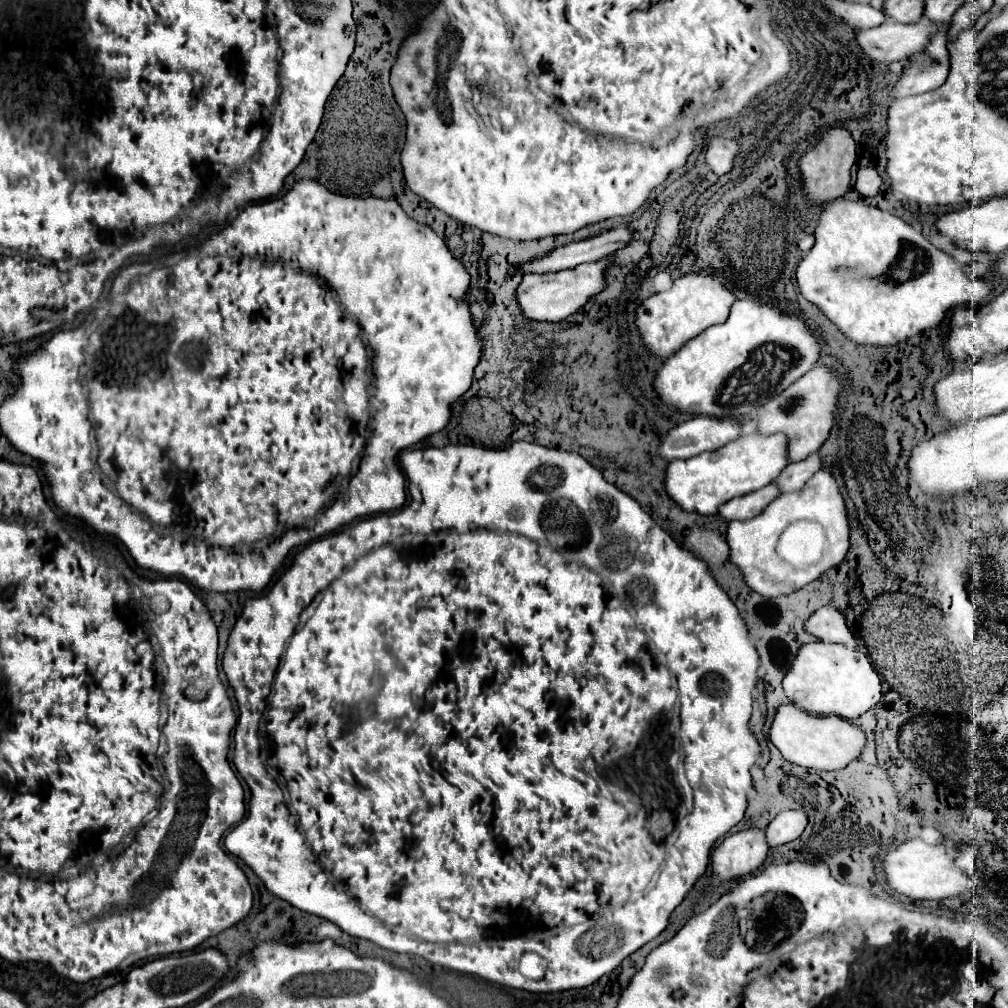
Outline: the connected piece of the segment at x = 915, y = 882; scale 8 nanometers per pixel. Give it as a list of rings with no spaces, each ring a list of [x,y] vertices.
[[[906,839],[902,843],[896,843],[896,847],[888,849],[886,853],[880,855],[880,863],[886,875],[886,883],[912,899],[946,899],[954,897],[958,893],[968,893],[970,887],[974,885],[972,877],[958,869],[952,861],[952,857],[946,853],[944,845],[928,845],[922,839]]]

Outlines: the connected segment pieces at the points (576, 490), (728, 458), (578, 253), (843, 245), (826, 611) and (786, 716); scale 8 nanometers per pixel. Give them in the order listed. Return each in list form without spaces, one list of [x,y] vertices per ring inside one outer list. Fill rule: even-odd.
[[[514,441],[514,443],[510,443],[510,447],[506,447],[506,449],[488,449],[488,447],[478,447],[478,445],[462,445],[462,447],[460,447],[460,445],[446,445],[446,447],[426,447],[426,449],[414,449],[414,451],[402,451],[402,453],[400,453],[400,457],[398,457],[398,463],[400,463],[400,467],[402,467],[402,471],[406,471],[406,477],[408,477],[408,491],[410,491],[410,503],[406,503],[406,505],[404,505],[404,507],[402,507],[402,511],[398,511],[398,509],[396,509],[396,511],[388,511],[388,513],[380,513],[380,515],[372,515],[372,517],[366,517],[366,519],[362,519],[362,521],[358,521],[358,523],[354,523],[354,525],[348,525],[348,527],[344,527],[344,529],[342,529],[342,531],[338,531],[338,533],[332,533],[332,535],[326,535],[326,537],[322,537],[322,539],[318,539],[318,541],[314,541],[314,543],[310,543],[310,545],[306,545],[306,547],[304,547],[304,549],[300,549],[300,551],[298,551],[298,553],[296,553],[296,555],[294,555],[294,559],[292,559],[292,565],[290,565],[290,567],[288,567],[288,569],[286,569],[286,571],[284,571],[284,573],[282,573],[282,575],[280,575],[280,577],[278,577],[278,581],[276,581],[276,583],[274,583],[274,585],[272,585],[272,589],[270,589],[270,593],[266,593],[266,595],[264,595],[264,597],[260,597],[260,599],[250,599],[250,601],[248,601],[248,603],[246,603],[246,605],[244,605],[244,609],[242,609],[242,615],[240,615],[240,617],[238,617],[238,621],[236,621],[236,625],[234,625],[234,629],[232,629],[232,633],[230,633],[230,639],[228,639],[228,649],[226,649],[226,653],[224,653],[224,659],[222,659],[222,669],[224,669],[224,673],[226,673],[226,677],[228,677],[228,681],[230,681],[230,685],[232,685],[232,687],[234,687],[234,695],[236,695],[236,701],[238,701],[238,721],[236,721],[236,727],[234,727],[234,759],[232,759],[232,761],[234,761],[234,765],[236,765],[236,769],[238,769],[238,773],[240,773],[240,775],[242,775],[242,779],[244,779],[244,781],[246,781],[246,783],[248,783],[248,787],[250,787],[250,791],[252,791],[252,799],[250,799],[250,809],[248,809],[248,817],[246,817],[246,819],[244,819],[244,821],[240,821],[240,823],[238,823],[238,827],[234,827],[234,829],[232,829],[232,831],[230,831],[230,833],[228,833],[228,835],[226,835],[226,839],[224,839],[224,845],[226,845],[226,849],[228,849],[228,851],[230,851],[230,853],[232,853],[232,855],[236,855],[236,857],[238,857],[238,859],[242,859],[242,861],[244,861],[244,863],[246,863],[246,865],[248,865],[248,867],[250,867],[250,869],[252,869],[252,871],[254,871],[254,873],[256,873],[256,875],[258,875],[258,877],[260,877],[260,879],[262,879],[262,881],[264,881],[264,885],[266,885],[266,889],[268,889],[268,891],[272,891],[272,893],[274,893],[274,895],[276,895],[276,897],[280,897],[280,899],[284,899],[284,901],[288,901],[288,903],[290,903],[290,905],[294,905],[294,907],[296,907],[296,909],[300,909],[300,911],[306,911],[306,913],[312,913],[312,915],[316,915],[316,917],[322,917],[322,919],[328,919],[328,921],[332,921],[332,923],[336,923],[336,925],[338,925],[338,927],[340,927],[340,929],[344,929],[344,931],[346,931],[346,933],[348,933],[348,935],[352,935],[352,937],[360,937],[360,939],[368,939],[368,941],[372,941],[372,943],[376,943],[376,945],[380,945],[380,947],[384,947],[384,949],[388,949],[388,951],[396,951],[396,953],[410,953],[410,955],[418,955],[418,957],[424,957],[424,959],[426,959],[426,961],[430,961],[430,963],[436,963],[436,965],[442,965],[442,967],[448,967],[448,969],[454,969],[454,971],[462,971],[462,973],[472,973],[472,975],[478,975],[478,977],[482,977],[482,979],[486,979],[486,981],[494,981],[494,983],[500,983],[500,985],[508,985],[508,987],[514,987],[514,989],[524,989],[524,991],[532,991],[532,993],[554,993],[554,991],[566,991],[566,989],[580,989],[580,987],[586,987],[586,985],[592,985],[592,983],[594,983],[594,981],[598,981],[598,979],[600,979],[600,977],[602,977],[602,975],[606,975],[606,973],[610,973],[610,971],[612,971],[612,969],[616,969],[616,967],[618,967],[618,965],[620,965],[620,963],[622,963],[622,961],[624,961],[624,959],[626,959],[626,957],[628,957],[628,955],[632,955],[632,953],[634,953],[634,951],[638,951],[638,949],[640,949],[640,947],[642,947],[642,945],[644,945],[644,943],[648,943],[648,941],[652,941],[652,939],[654,939],[654,937],[656,937],[656,935],[660,935],[660,933],[662,933],[662,931],[664,931],[664,929],[666,929],[666,925],[668,925],[668,917],[670,917],[670,913],[672,913],[672,911],[674,911],[674,909],[676,909],[676,907],[678,907],[678,905],[680,905],[680,903],[682,903],[682,899],[684,899],[684,897],[686,897],[686,893],[688,893],[688,891],[690,891],[690,889],[692,889],[692,885],[694,885],[694,883],[696,883],[696,879],[698,879],[698,877],[700,877],[700,875],[702,875],[702,873],[704,873],[704,871],[706,871],[706,867],[708,867],[708,853],[710,853],[710,849],[712,849],[712,845],[714,845],[714,843],[716,843],[716,841],[718,841],[718,839],[720,839],[720,837],[722,837],[722,835],[726,835],[726,833],[728,833],[728,831],[730,831],[730,829],[732,829],[732,827],[734,827],[734,825],[736,825],[736,823],[740,823],[740,821],[742,821],[742,817],[744,817],[744,811],[746,811],[746,793],[748,793],[748,791],[750,791],[750,789],[752,789],[752,779],[750,779],[750,767],[752,767],[752,765],[754,765],[754,763],[756,763],[756,755],[758,755],[758,753],[760,753],[760,745],[758,745],[758,741],[756,741],[756,737],[754,737],[754,735],[752,735],[752,733],[750,733],[750,731],[748,731],[748,719],[750,719],[750,713],[752,713],[752,701],[754,701],[754,699],[752,699],[752,691],[754,691],[754,687],[756,687],[756,669],[758,669],[758,655],[756,655],[756,649],[754,649],[754,647],[752,647],[752,641],[750,641],[750,639],[748,639],[748,631],[746,631],[746,627],[744,627],[744,621],[742,621],[742,619],[740,619],[740,615],[738,615],[738,611],[736,611],[736,605],[734,605],[734,603],[732,603],[732,601],[730,601],[730,597],[728,597],[728,595],[726,595],[726,593],[724,593],[724,591],[722,591],[722,589],[720,589],[720,587],[718,587],[718,585],[716,585],[716,581],[714,581],[714,579],[712,579],[712,575],[708,575],[708,567],[704,567],[704,561],[700,561],[700,559],[696,559],[696,557],[694,557],[694,555],[692,555],[692,553],[688,553],[688,551],[684,551],[684,549],[680,549],[680,547],[678,547],[678,545],[676,545],[676,543],[674,543],[674,539],[672,539],[672,537],[670,537],[670,535],[668,535],[668,533],[664,533],[664,531],[662,531],[662,529],[660,529],[660,527],[658,527],[658,525],[656,525],[656,521],[654,521],[654,519],[652,519],[652,517],[650,517],[650,515],[648,515],[648,513],[644,513],[644,509],[642,509],[642,507],[640,507],[640,505],[638,505],[638,503],[636,503],[636,501],[634,501],[634,499],[630,499],[630,497],[628,497],[628,495],[626,495],[626,493],[622,493],[622,491],[618,491],[618,489],[616,489],[616,487],[614,487],[614,485],[610,485],[610,483],[606,483],[606,481],[604,481],[604,477],[602,477],[602,473],[600,473],[600,471],[598,471],[598,469],[590,469],[590,463],[588,463],[588,461],[586,461],[586,459],[584,459],[584,457],[582,457],[582,455],[578,455],[578,453],[572,453],[572,451],[560,451],[560,449],[548,449],[548,447],[542,447],[542,445],[536,445],[536,443],[526,443],[526,441]],[[628,575],[638,575],[638,581],[636,581],[636,579],[634,579],[634,581],[628,581]],[[320,591],[322,591],[322,599],[320,599],[320,603],[318,603],[318,607],[316,607],[316,613],[314,613],[314,617],[310,617],[310,619],[308,619],[308,623],[306,623],[306,625],[304,625],[304,627],[302,627],[302,629],[298,629],[298,631],[294,631],[294,629],[296,629],[296,627],[298,627],[298,615],[300,615],[300,613],[302,613],[302,611],[304,611],[304,609],[306,609],[306,607],[308,607],[308,605],[310,605],[310,603],[312,603],[312,599],[314,599],[314,597],[316,597],[316,593],[320,593]],[[271,691],[272,691],[272,699],[270,699],[270,707],[268,707],[268,713],[266,713],[266,725],[268,725],[268,743],[266,743],[266,747],[268,747],[268,763],[270,763],[270,765],[272,765],[272,767],[274,767],[274,769],[276,769],[276,781],[274,781],[274,779],[272,779],[272,777],[270,777],[270,775],[268,775],[268,771],[266,771],[266,769],[265,769],[265,766],[264,766],[264,763],[263,763],[263,759],[262,759],[262,757],[261,757],[261,756],[264,756],[264,753],[263,753],[263,749],[264,749],[264,744],[262,744],[262,743],[263,743],[263,736],[262,736],[262,734],[261,734],[261,732],[260,732],[260,724],[265,724],[265,720],[264,720],[264,719],[265,719],[265,718],[264,718],[264,716],[263,716],[263,717],[262,717],[262,713],[264,713],[264,709],[266,709],[266,697],[268,697],[268,696],[269,696],[269,694],[270,694],[270,692],[271,692]],[[672,723],[678,723],[678,735],[677,735],[677,736],[676,736],[676,737],[678,737],[678,740],[679,740],[679,741],[680,741],[680,746],[681,746],[681,748],[682,748],[682,749],[683,749],[683,751],[684,751],[684,756],[682,756],[682,763],[672,763],[672,765],[670,765],[670,755],[672,755],[672,753],[674,753],[674,747],[676,747],[676,741],[674,741],[674,739],[672,739],[672,733],[670,733],[670,725],[672,725]],[[610,755],[612,755],[612,759],[614,759],[614,761],[620,761],[620,763],[616,763],[616,769],[612,769],[612,771],[620,771],[620,775],[608,775],[608,777],[606,777],[606,779],[604,779],[604,777],[602,777],[602,775],[600,775],[600,761],[606,761],[606,759],[608,759],[608,761],[610,761]],[[676,765],[678,765],[678,769],[682,769],[682,775],[684,775],[684,779],[686,779],[686,781],[688,781],[688,783],[690,783],[690,787],[691,787],[691,788],[690,788],[690,791],[688,791],[688,793],[686,793],[686,799],[688,799],[688,805],[678,805],[678,807],[676,807],[676,809],[675,809],[675,813],[674,813],[674,807],[670,807],[670,805],[674,805],[674,801],[672,801],[672,799],[676,799],[676,795],[672,795],[672,793],[668,793],[668,789],[666,789],[666,787],[672,787],[672,767],[676,767]],[[600,777],[602,777],[602,781],[604,781],[604,783],[608,783],[608,785],[606,785],[606,789],[602,789],[602,791],[600,791]],[[677,821],[680,821],[680,822],[681,822],[681,826],[676,826],[676,823],[677,823]],[[670,823],[672,823],[672,829],[674,829],[674,831],[672,831],[672,833],[670,833],[670,835],[668,835],[668,837],[666,837],[666,833],[664,833],[664,835],[662,835],[662,829],[666,829],[666,827],[668,827],[668,825],[670,825]],[[662,851],[666,851],[666,855],[664,855],[664,857],[666,857],[666,859],[664,859],[664,869],[660,869],[660,873],[658,873],[658,875],[656,875],[656,877],[654,877],[654,873],[656,873],[656,871],[658,871],[658,867],[662,867],[662,863],[660,863],[660,857],[662,857]]]
[[[746,435],[738,441],[730,441],[728,445],[700,453],[690,459],[672,461],[664,475],[664,489],[668,497],[682,509],[698,515],[714,515],[720,505],[730,501],[732,497],[746,495],[750,491],[758,491],[760,487],[772,483],[776,475],[788,465],[786,459],[786,439],[784,435]]]
[[[628,227],[612,229],[598,237],[576,241],[576,243],[558,247],[542,257],[534,257],[528,263],[522,263],[520,271],[526,275],[526,273],[554,273],[554,271],[562,271],[562,269],[572,269],[582,263],[592,263],[592,261],[604,259],[606,255],[624,247],[628,241],[630,241]]]
[[[844,197],[828,201],[822,207],[814,237],[816,237],[814,247],[802,257],[796,269],[800,293],[804,295],[806,301],[816,305],[844,333],[844,337],[848,337],[850,341],[858,345],[874,345],[874,347],[876,345],[896,345],[914,333],[922,333],[924,329],[936,327],[944,319],[950,307],[964,305],[964,303],[966,305],[982,303],[982,299],[986,299],[992,291],[988,281],[964,273],[962,267],[948,253],[938,251],[928,239],[916,233],[900,217],[880,211],[864,201],[850,201]],[[908,247],[918,247],[924,251],[924,271],[922,273],[932,273],[932,275],[914,275],[904,282],[897,282],[886,276],[890,265]]]
[[[822,607],[814,611],[806,619],[804,629],[806,633],[810,633],[812,637],[824,643],[840,643],[840,645],[850,645],[850,647],[858,645],[858,637],[854,637],[854,633],[848,629],[844,621],[844,615],[834,607]]]
[[[782,703],[776,707],[776,715],[768,731],[768,741],[792,765],[810,767],[818,771],[832,771],[846,767],[858,757],[864,745],[864,733],[840,717],[814,717],[792,703]]]

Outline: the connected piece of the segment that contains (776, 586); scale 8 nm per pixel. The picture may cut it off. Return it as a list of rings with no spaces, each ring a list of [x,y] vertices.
[[[818,471],[808,479],[802,491],[776,497],[768,507],[748,521],[730,521],[726,529],[726,543],[730,547],[730,563],[736,565],[744,577],[744,583],[760,593],[762,597],[774,599],[780,595],[790,595],[804,585],[816,581],[828,569],[842,563],[850,543],[848,543],[848,517],[844,499],[840,495],[838,483],[828,471]]]

